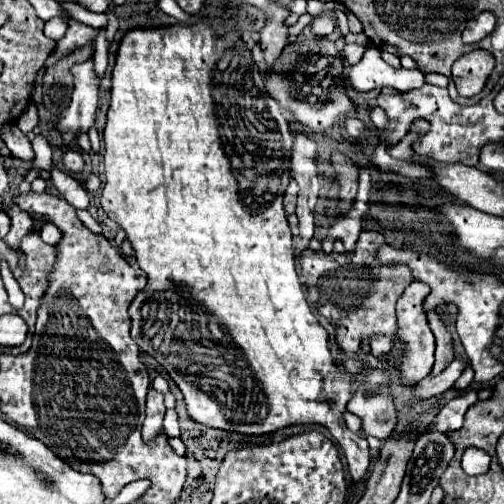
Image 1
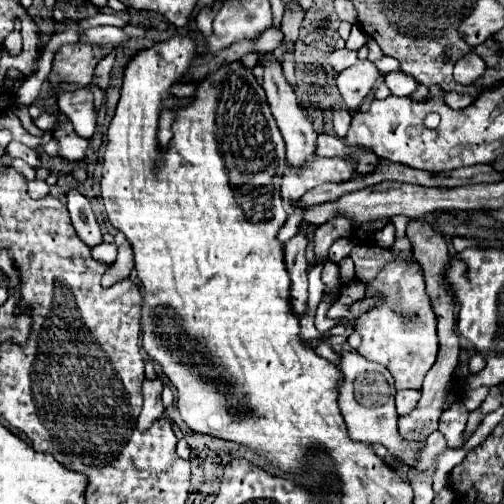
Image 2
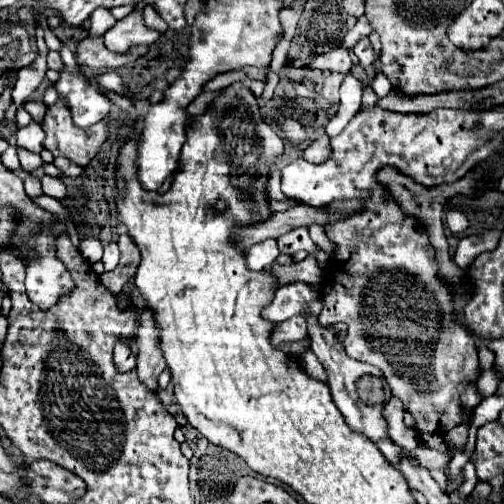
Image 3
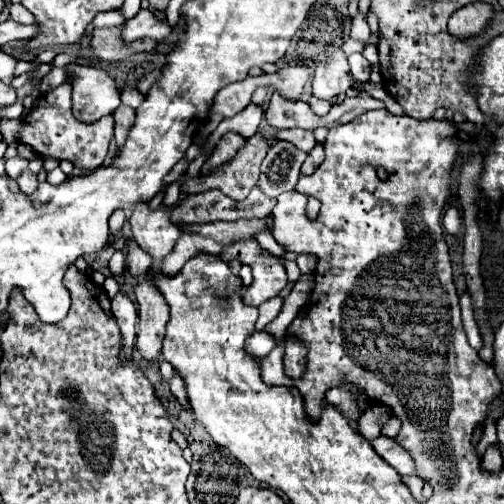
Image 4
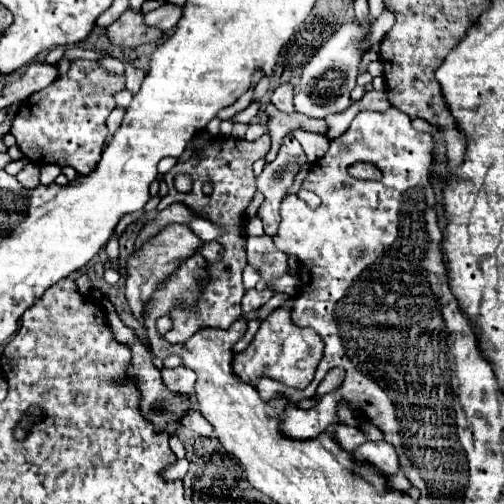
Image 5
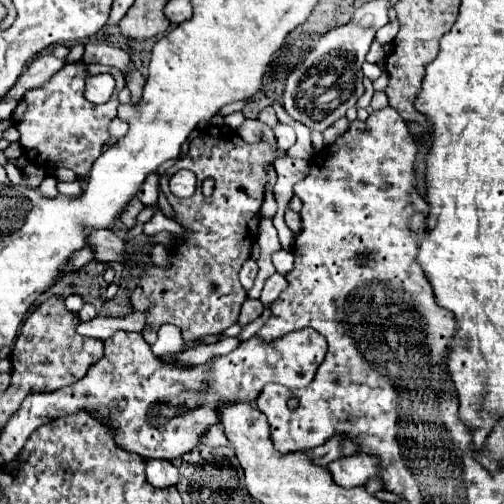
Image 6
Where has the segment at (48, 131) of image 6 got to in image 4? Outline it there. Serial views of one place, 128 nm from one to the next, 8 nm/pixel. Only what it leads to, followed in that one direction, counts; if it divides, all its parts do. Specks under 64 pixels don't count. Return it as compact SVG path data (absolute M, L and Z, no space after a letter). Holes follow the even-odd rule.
M68 82L44 94L40 100L42 102L38 104L38 108L24 118L18 140L24 144L30 144L40 156L50 156L56 160L70 160L78 170L92 172L98 166L102 166L108 154L108 144L114 138L114 116L104 116L92 126L78 122L72 116L72 100L70 100Z

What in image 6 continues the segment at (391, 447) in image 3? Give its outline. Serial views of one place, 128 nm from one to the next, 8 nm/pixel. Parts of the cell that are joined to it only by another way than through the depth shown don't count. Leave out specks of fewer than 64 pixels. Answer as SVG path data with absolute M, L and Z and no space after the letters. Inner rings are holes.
M354 454L340 460L334 460L328 464L328 470L332 470L332 478L342 488L354 488L364 486L370 478L380 478L382 466L378 456L374 454Z

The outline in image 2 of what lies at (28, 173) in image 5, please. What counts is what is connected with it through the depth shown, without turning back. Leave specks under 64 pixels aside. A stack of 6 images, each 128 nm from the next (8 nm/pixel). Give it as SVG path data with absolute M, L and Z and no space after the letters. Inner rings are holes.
M32 180L28 182L28 192L32 198L42 198L48 194L48 184L42 180Z

